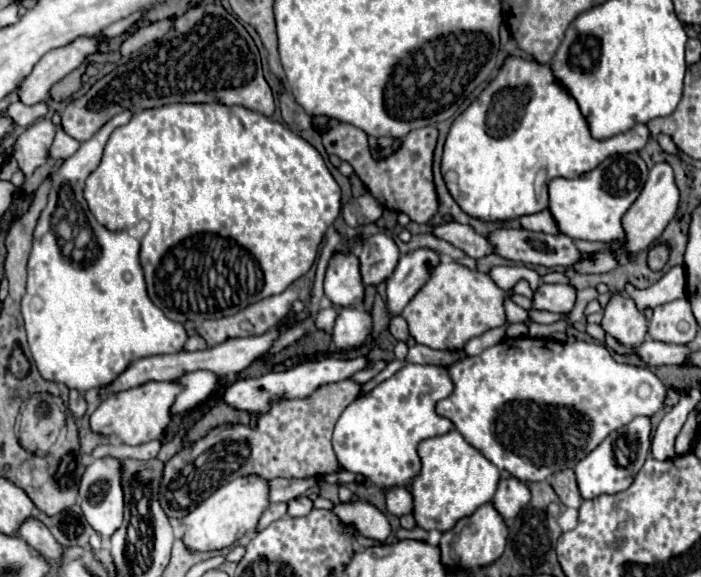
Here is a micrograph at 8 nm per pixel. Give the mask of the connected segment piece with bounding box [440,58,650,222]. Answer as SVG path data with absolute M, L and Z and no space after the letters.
M506 58L498 76L454 120L444 144L440 172L448 192L468 216L484 222L504 222L546 210L550 202L546 192L550 180L558 176L578 178L596 168L608 156L638 152L644 148L648 138L650 130L646 124L636 124L628 132L616 134L608 140L594 140L576 100L554 80L548 66L540 66L524 58Z

